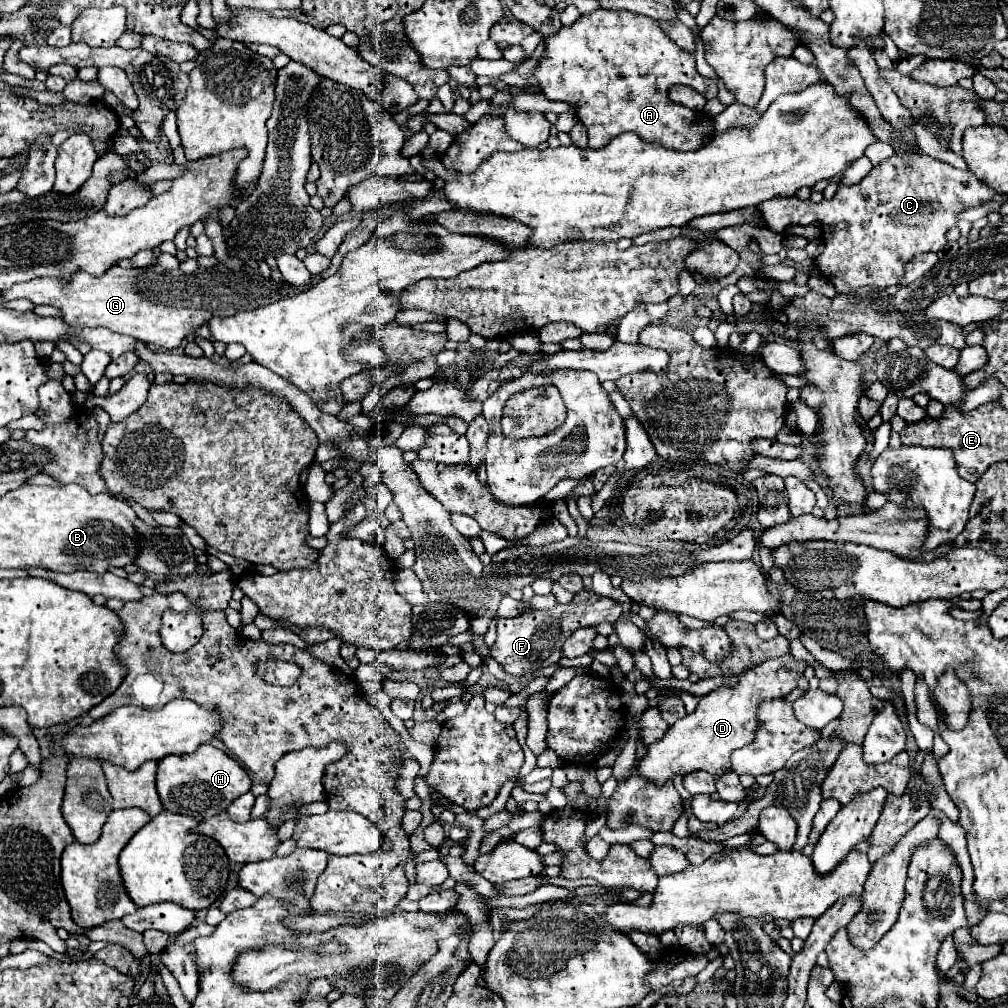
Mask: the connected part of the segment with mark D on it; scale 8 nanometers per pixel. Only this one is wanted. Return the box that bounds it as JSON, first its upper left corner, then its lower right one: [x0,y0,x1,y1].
[635,657,805,785]

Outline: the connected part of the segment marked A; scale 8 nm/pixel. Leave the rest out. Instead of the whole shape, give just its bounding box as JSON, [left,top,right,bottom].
[535,9,717,151]

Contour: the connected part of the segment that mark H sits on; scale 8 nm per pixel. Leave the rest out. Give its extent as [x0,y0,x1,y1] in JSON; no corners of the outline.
[157,743,251,821]

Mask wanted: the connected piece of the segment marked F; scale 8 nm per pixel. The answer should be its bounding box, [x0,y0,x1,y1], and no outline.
[491,591,621,677]

